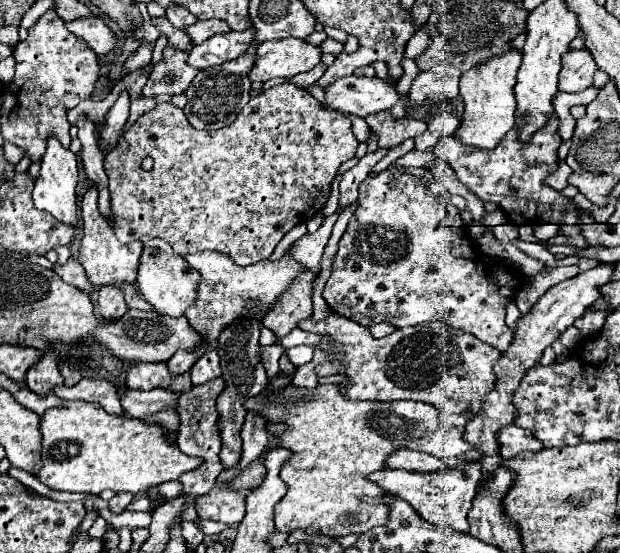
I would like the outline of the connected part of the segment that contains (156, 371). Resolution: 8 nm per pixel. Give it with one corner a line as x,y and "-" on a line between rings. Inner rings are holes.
133,364
127,370
125,382
129,388
137,390
153,390
153,388
169,388
169,390
187,390
191,386
189,374
181,374
179,378
171,378
165,364

